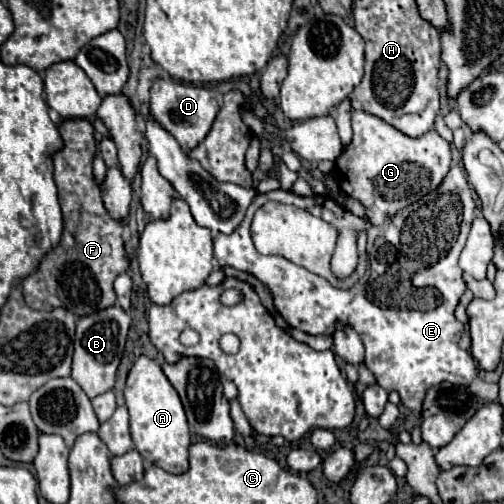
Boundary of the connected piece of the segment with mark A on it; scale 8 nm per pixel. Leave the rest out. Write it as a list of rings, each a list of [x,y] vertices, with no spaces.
[[[140,355],[126,379],[124,387],[126,407],[130,411],[130,435],[134,441],[134,449],[152,465],[162,467],[168,473],[184,473],[188,467],[188,445],[190,445],[190,431],[188,421],[184,415],[182,401],[178,393],[166,379],[158,361]]]

